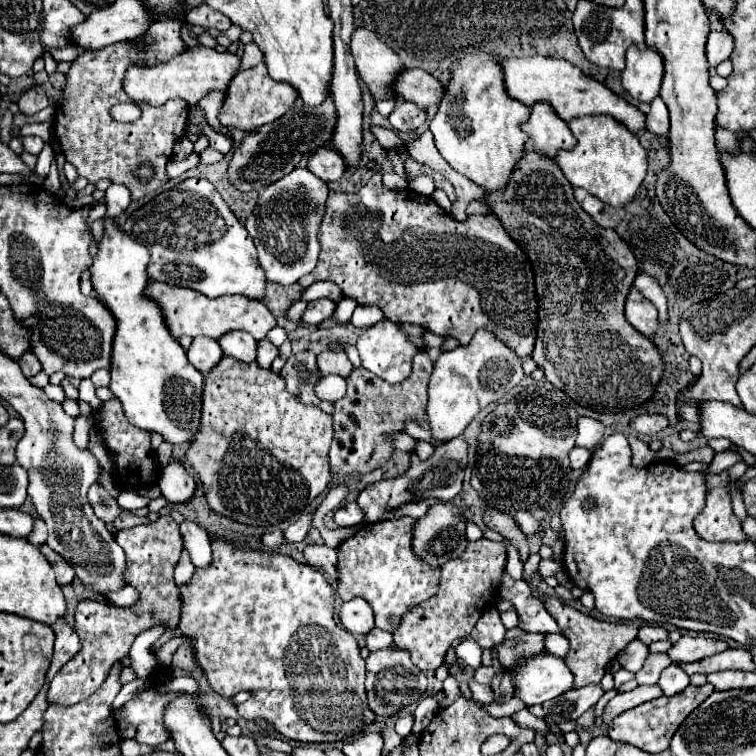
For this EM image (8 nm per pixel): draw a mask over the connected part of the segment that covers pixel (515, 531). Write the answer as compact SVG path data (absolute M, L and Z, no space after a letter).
M489 508L485 514L485 522L499 534L503 534L513 546L517 546L517 550L521 552L521 560L529 558L529 548L527 548L527 540L525 534L521 532L521 528L515 524L515 520L511 518L511 514L501 512L499 508Z

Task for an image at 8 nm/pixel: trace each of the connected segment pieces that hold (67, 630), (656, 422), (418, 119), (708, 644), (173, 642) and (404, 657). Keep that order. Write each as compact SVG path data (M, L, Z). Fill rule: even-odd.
M57 618L55 626L51 626L55 632L55 652L53 652L53 660L51 666L47 670L47 684L51 682L51 678L79 652L79 636L75 634L75 630L71 628L71 624L67 622L67 618Z
M641 414L635 420L631 420L631 426L639 434L655 436L655 434L663 432L669 426L669 420L665 416L661 416L661 414Z
M399 100L395 110L389 116L389 122L391 122L395 132L411 134L425 122L425 116L427 116L425 110L419 110L419 106L415 106L413 102Z
M681 636L681 640L673 644L667 654L673 662L697 662L701 658L719 654L727 648L729 646L723 640L715 640L707 636Z
M182 635L180 637L173 638L162 645L160 649L156 652L156 656L159 662L164 666L169 667L172 663L173 653L176 651L181 642L187 640L187 636Z
M383 648L375 650L367 656L367 674L365 674L365 686L367 686L367 698L369 698L369 708L377 716L391 716L405 708L407 704L419 702L421 696L427 690L427 678L425 674L411 662L411 654L403 648Z

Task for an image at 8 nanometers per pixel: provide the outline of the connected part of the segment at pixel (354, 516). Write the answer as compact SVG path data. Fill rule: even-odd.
M347 502L335 510L335 524L339 528L359 526L363 522L363 510L355 502Z

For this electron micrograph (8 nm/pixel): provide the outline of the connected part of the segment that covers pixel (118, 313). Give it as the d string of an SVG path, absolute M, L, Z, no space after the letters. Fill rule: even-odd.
M107 218L105 234L89 272L99 302L107 306L117 324L111 350L109 390L123 404L123 412L133 426L159 432L171 444L191 442L199 428L205 378L189 364L181 344L173 340L163 308L145 294L149 286L146 272L149 261L148 249L127 238L123 228Z

